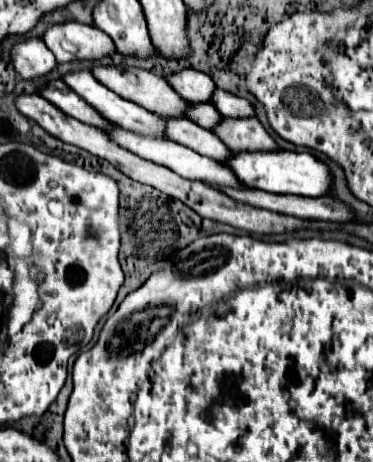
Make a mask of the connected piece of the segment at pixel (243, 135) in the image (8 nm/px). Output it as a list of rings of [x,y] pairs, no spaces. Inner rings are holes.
[[[221,118],[211,130],[229,150],[275,150],[277,144],[257,118]]]

